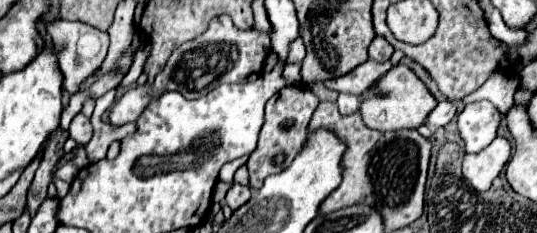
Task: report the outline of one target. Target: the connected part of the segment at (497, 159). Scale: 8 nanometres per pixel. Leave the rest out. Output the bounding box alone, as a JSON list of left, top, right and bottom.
[462,136,510,192]

